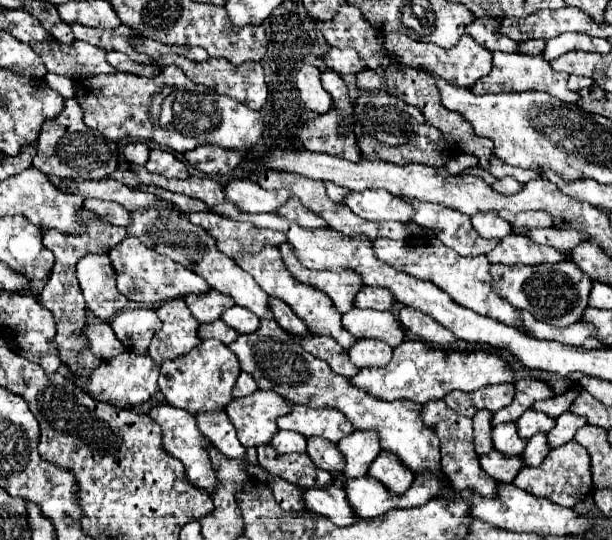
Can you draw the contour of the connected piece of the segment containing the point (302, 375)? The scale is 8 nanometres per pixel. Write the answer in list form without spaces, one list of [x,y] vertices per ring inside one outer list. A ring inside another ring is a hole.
[[[264,319],[260,321],[260,329],[250,333],[250,335],[240,335],[234,343],[228,345],[238,361],[244,373],[252,375],[252,379],[256,381],[258,389],[272,389],[276,393],[280,393],[286,401],[290,403],[298,403],[298,405],[308,405],[308,407],[336,407],[340,409],[356,429],[374,429],[380,435],[380,445],[386,451],[392,451],[400,457],[400,461],[412,471],[412,473],[436,473],[440,475],[440,447],[436,441],[436,433],[432,433],[432,429],[428,429],[422,421],[420,421],[420,405],[416,405],[414,401],[380,401],[376,397],[368,397],[368,393],[360,393],[360,389],[356,389],[350,379],[346,379],[344,375],[334,373],[324,361],[312,357],[310,353],[306,353],[300,343],[296,339],[292,339],[290,333],[286,333],[284,329],[280,329],[280,325],[276,325],[274,319]]]

